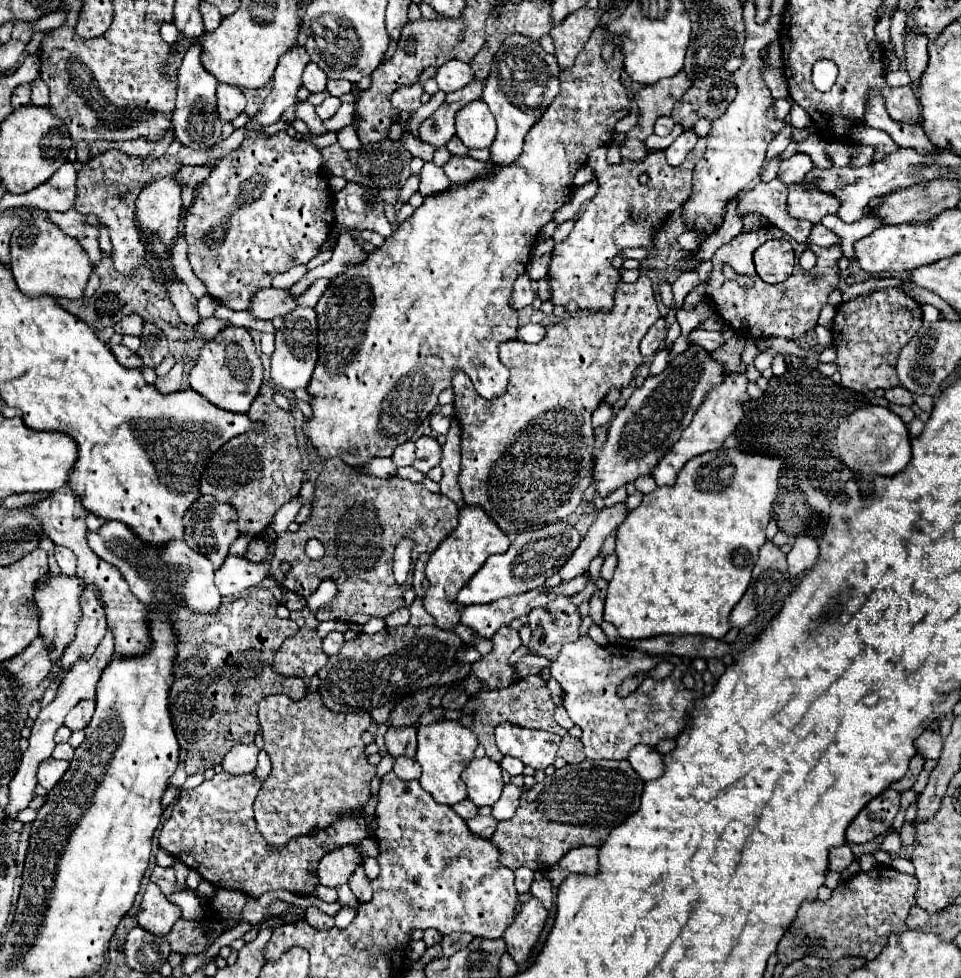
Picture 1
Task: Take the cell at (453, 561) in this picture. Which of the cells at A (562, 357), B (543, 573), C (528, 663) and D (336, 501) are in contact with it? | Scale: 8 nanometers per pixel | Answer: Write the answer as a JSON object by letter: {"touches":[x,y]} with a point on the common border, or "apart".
{"A":{"touches":[488,515]},"B":{"touches":[475,573]},"C":"apart","D":{"touches":[448,534]}}

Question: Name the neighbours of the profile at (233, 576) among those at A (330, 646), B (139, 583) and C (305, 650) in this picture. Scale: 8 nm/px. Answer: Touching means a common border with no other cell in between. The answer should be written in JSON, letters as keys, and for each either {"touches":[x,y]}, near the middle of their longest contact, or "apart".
{"A":"apart","B":{"touches":[215,585]},"C":"apart"}

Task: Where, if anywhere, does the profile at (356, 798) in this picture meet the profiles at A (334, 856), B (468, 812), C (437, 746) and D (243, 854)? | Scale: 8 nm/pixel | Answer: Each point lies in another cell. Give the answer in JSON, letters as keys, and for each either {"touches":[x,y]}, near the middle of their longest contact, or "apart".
{"A":"apart","B":"apart","C":"apart","D":{"touches":[293,839]}}

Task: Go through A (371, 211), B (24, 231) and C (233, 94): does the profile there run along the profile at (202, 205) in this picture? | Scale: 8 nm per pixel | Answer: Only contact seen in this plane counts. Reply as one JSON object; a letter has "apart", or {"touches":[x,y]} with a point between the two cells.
{"A":{"touches":[332,208]},"B":"apart","C":"apart"}

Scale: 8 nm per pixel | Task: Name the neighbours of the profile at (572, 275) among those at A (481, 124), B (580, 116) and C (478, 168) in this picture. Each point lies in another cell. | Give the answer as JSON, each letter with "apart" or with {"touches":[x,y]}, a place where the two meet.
{"A":"apart","B":{"touches":[594,150]},"C":"apart"}

